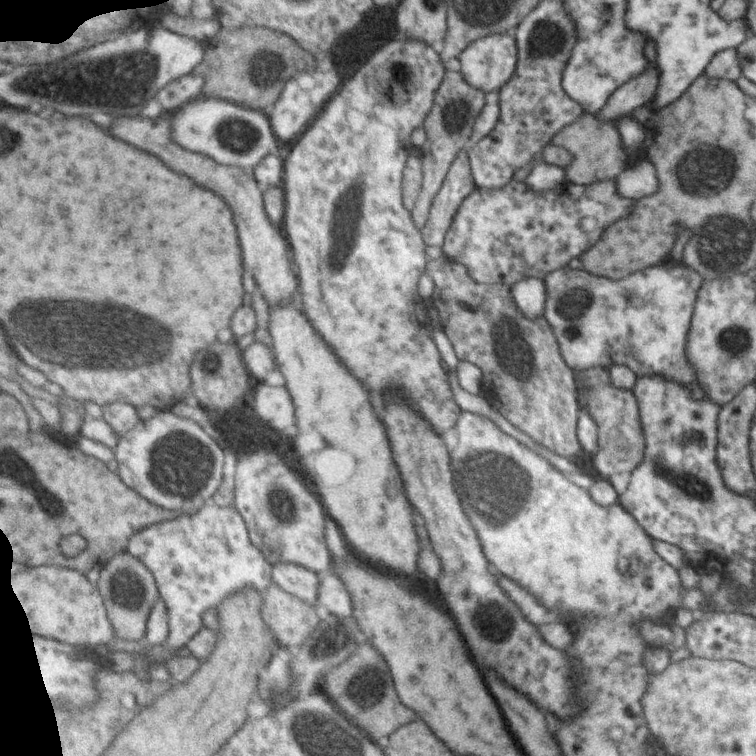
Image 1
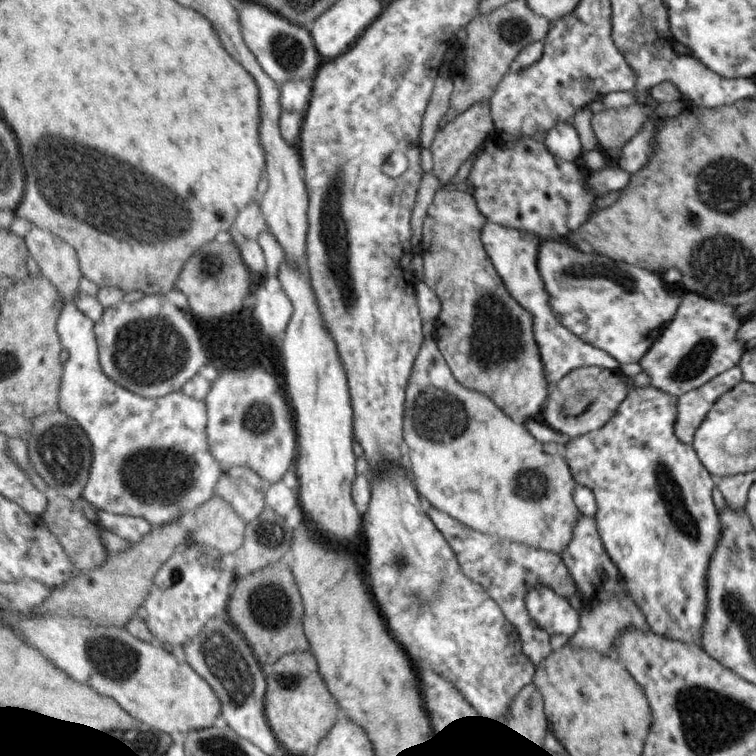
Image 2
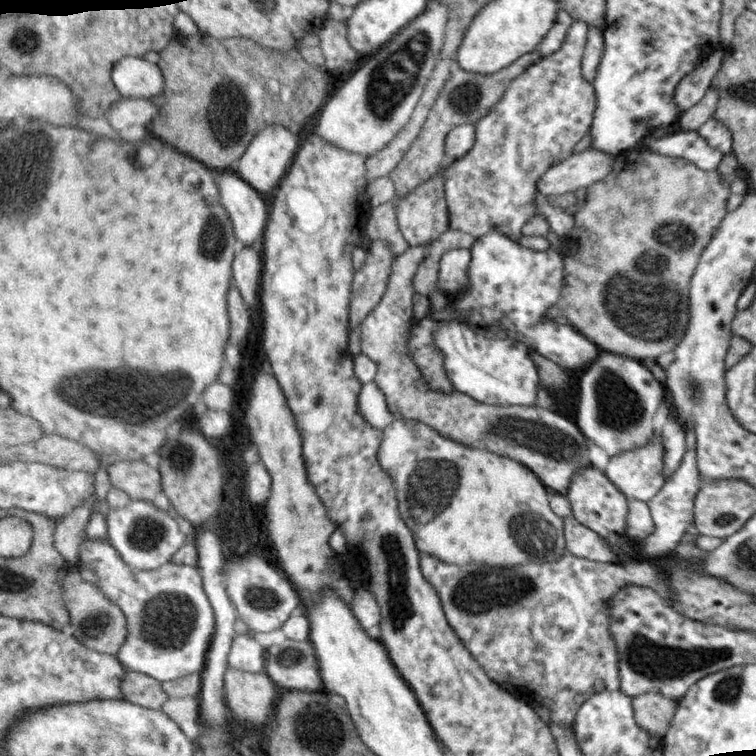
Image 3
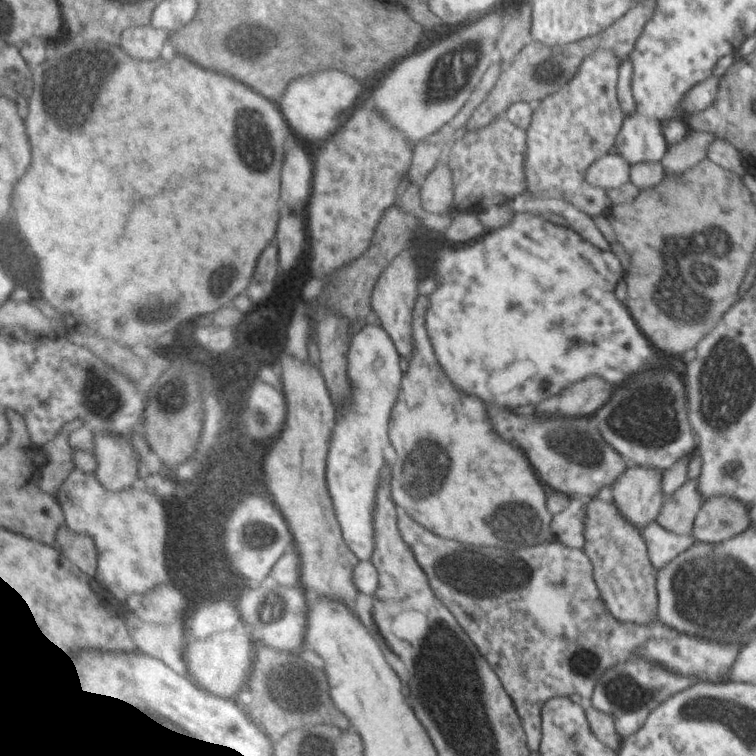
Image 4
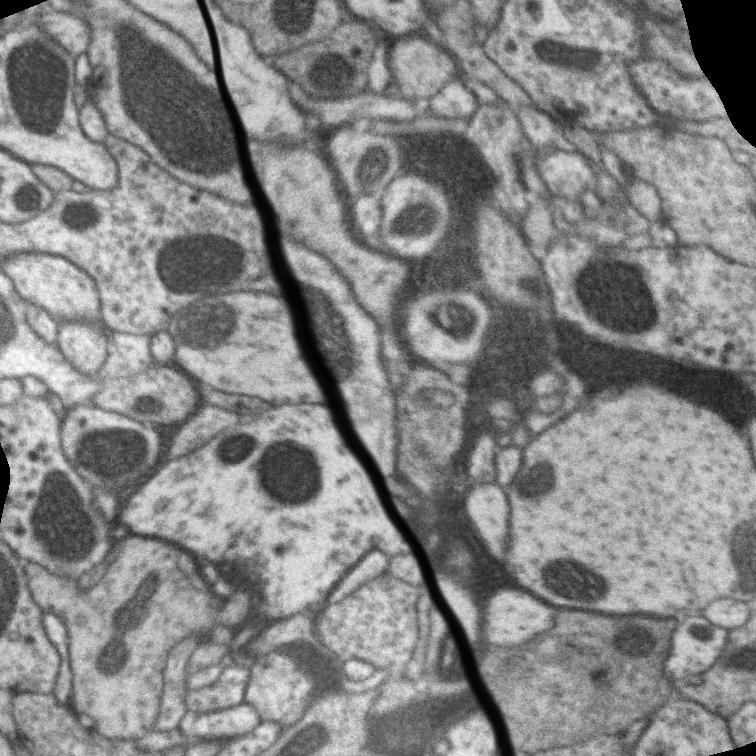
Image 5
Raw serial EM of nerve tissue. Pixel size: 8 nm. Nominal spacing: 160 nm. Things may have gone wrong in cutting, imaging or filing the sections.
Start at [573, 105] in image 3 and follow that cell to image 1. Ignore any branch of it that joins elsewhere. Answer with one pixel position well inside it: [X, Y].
[534, 108]

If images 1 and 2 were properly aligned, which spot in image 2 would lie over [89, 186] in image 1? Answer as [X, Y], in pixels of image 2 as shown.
[123, 20]

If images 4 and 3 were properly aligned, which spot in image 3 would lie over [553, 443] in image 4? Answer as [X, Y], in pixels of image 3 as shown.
[549, 447]

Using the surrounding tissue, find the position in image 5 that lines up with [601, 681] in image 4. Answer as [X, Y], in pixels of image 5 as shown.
[59, 206]

